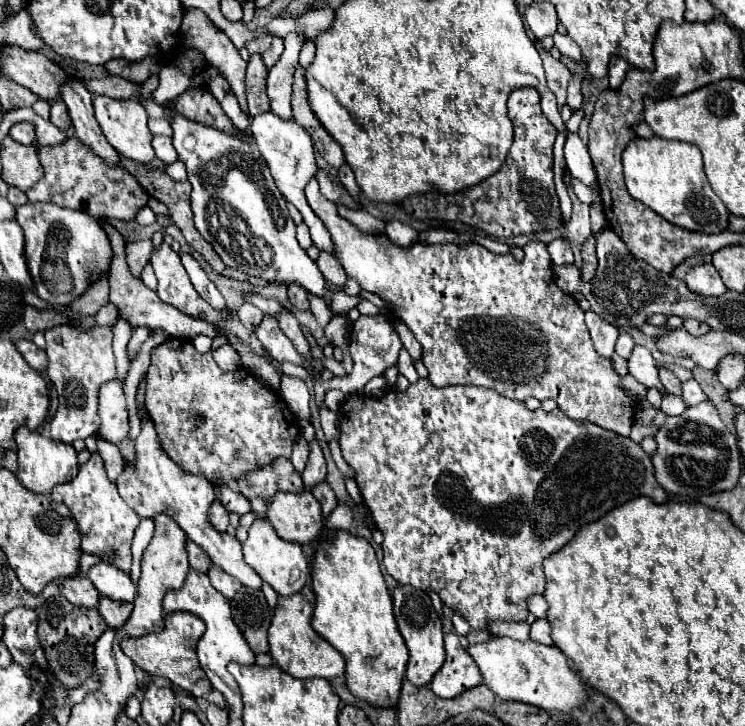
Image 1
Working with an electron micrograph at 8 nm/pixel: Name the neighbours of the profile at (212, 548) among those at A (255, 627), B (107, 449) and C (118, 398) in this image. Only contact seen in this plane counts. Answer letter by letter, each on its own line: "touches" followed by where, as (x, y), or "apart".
A: touches (252, 588)
B: touches (120, 472)
C: touches (134, 453)

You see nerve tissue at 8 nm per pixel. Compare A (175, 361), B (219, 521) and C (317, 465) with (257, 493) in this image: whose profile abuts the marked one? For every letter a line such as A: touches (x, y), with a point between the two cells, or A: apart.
A: touches (261, 467)
B: apart
C: touches (302, 481)

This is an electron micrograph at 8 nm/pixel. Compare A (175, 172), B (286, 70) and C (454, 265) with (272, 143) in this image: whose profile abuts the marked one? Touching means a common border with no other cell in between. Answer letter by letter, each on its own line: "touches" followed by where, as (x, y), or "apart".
A: apart
B: touches (279, 117)
C: touches (319, 217)

